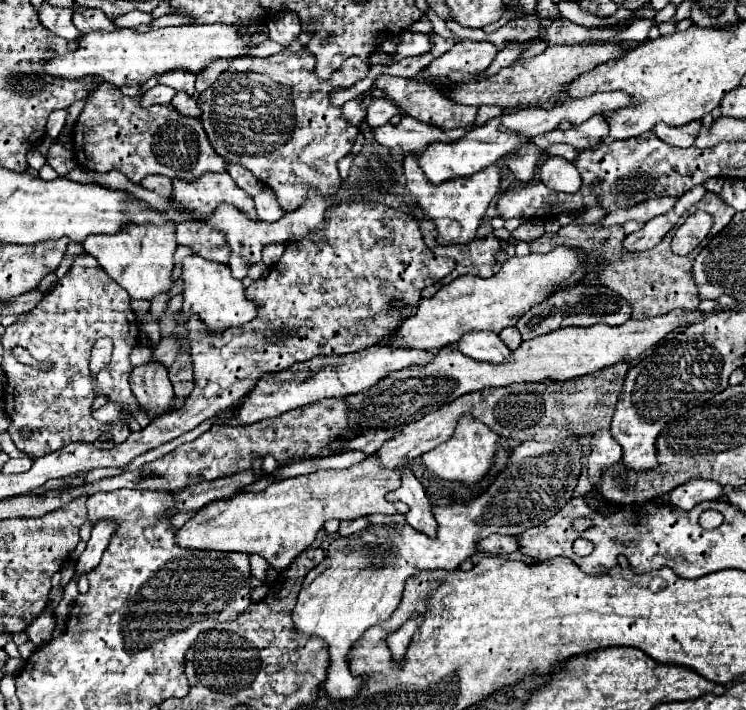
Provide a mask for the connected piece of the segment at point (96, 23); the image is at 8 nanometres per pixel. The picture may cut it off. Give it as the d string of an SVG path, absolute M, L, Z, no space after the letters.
M81 9L73 13L73 23L81 33L89 33L91 29L103 29L103 31L115 29L113 21L107 19L107 15L103 15L103 11L99 9Z

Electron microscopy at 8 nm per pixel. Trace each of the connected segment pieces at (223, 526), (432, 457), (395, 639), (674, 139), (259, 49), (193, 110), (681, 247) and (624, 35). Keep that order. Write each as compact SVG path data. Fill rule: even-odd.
M367 455L363 461L347 467L347 469L325 469L325 471L315 471L309 475L301 475L301 477L291 477L291 479L283 479L277 481L273 485L269 485L265 491L261 493L237 493L229 499L219 499L213 501L205 507L201 507L181 529L177 529L175 533L175 543L179 543L185 549L203 549L203 551L241 551L241 553L257 553L261 557L265 557L269 561L269 565L281 573L283 569L287 569L291 565L291 561L305 551L313 539L317 537L319 529L323 527L325 521L329 519L355 519L359 515L371 514L405 514L409 510L405 503L391 503L387 501L387 493L395 491L401 483L401 473L403 469L415 469L421 463L421 457L409 459L405 465L399 465L395 469L387 469L379 463L377 455Z
M465 415L459 419L453 437L447 443L441 443L433 451L425 453L423 461L425 461L427 469L443 481L457 481L457 483L465 483L465 485L475 485L475 483L483 481L483 477L487 477L487 473L495 465L497 441L499 441L499 435L489 431L489 427L485 427L481 421L473 419L471 415Z
M415 615L415 617L411 617L411 619L407 619L407 621L403 623L403 627L399 627L399 629L395 629L393 633L387 635L385 641L387 641L387 647L389 647L391 657L393 657L395 663L401 663L401 661L403 661L403 655L407 653L409 641L411 641L411 637L415 635L415 631L419 629L421 623L423 623L423 615Z
M695 121L695 123L687 123L683 127L667 127L665 123L659 123L653 133L663 139L665 143L669 145L675 145L675 147L691 147L693 141L695 141L695 135L699 133L701 129L701 121Z
M267 39L267 41L251 47L251 57L268 57L273 55L273 53L279 53L279 51L283 50L284 48L281 45L275 45L275 41Z
M177 93L177 95L173 97L171 105L173 105L179 113L183 113L183 115L201 117L201 111L199 111L199 107L197 107L197 99L193 99L193 97L187 95L187 93Z
M705 211L691 213L673 235L673 243L671 243L673 251L677 255L689 255L707 237L711 225L713 225L713 219L709 213Z
M637 19L631 24L631 26L629 26L627 29L619 33L619 35L613 37L613 39L609 39L609 41L589 40L583 42L583 44L587 45L589 43L623 42L623 41L643 42L646 38L648 38L649 30L654 25L657 25L654 19L652 20Z

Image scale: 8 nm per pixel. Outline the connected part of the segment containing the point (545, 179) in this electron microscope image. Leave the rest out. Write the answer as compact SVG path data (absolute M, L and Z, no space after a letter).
M547 157L539 167L539 179L545 187L561 193L573 193L581 187L579 171L563 157Z

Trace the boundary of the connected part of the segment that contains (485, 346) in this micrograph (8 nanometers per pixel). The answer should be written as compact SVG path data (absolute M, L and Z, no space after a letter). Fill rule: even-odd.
M473 331L463 335L457 349L471 359L481 359L487 363L503 363L503 359L511 359L511 349L491 331Z

